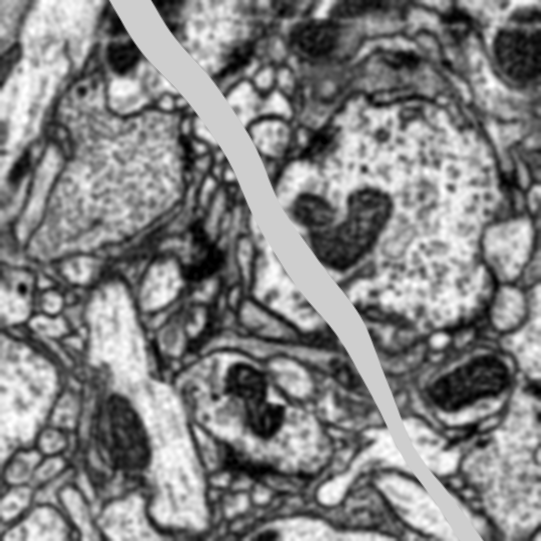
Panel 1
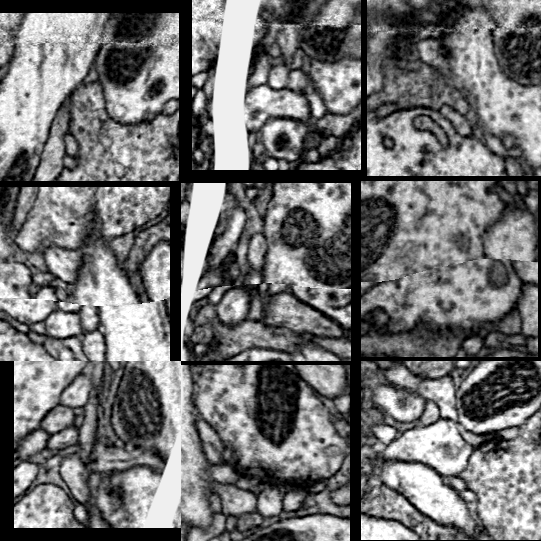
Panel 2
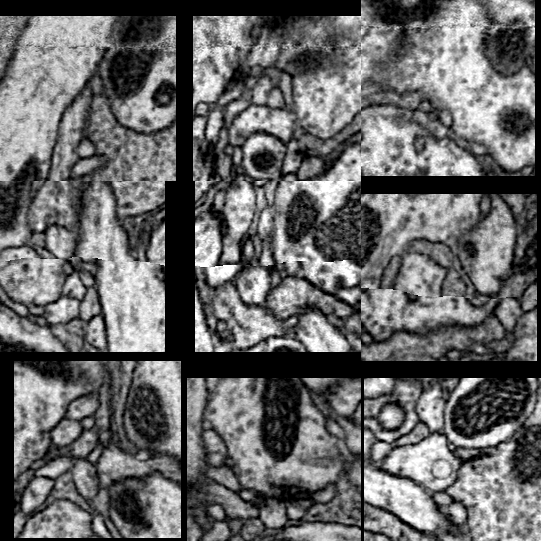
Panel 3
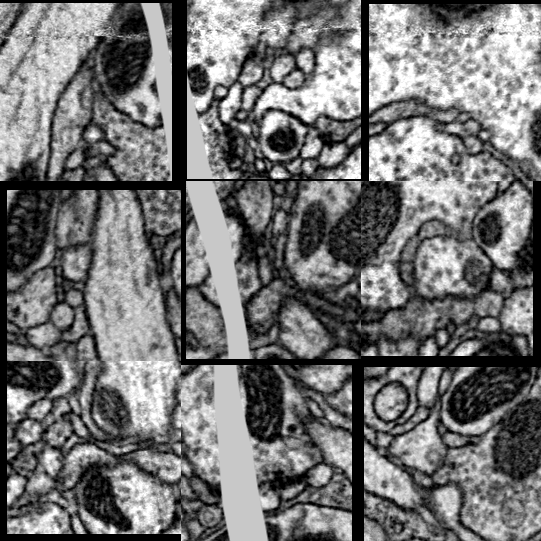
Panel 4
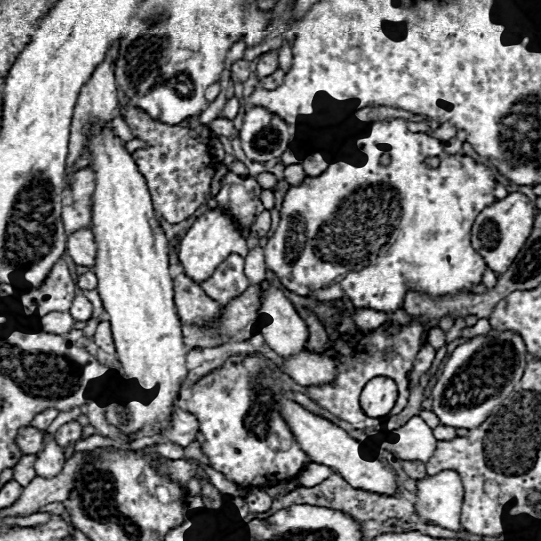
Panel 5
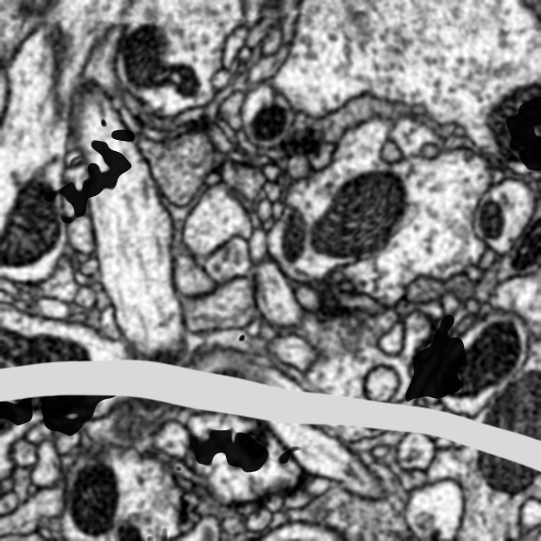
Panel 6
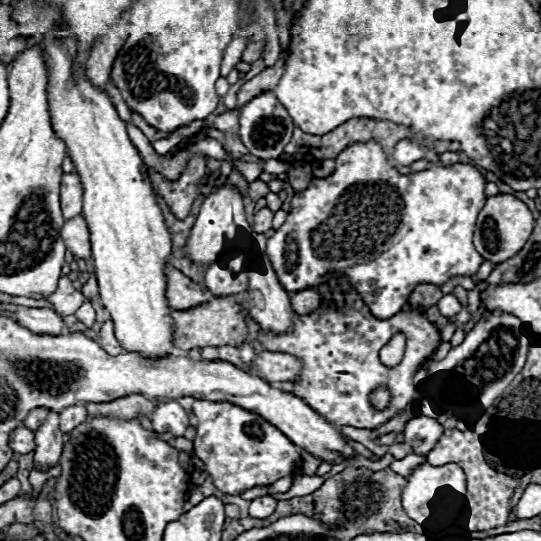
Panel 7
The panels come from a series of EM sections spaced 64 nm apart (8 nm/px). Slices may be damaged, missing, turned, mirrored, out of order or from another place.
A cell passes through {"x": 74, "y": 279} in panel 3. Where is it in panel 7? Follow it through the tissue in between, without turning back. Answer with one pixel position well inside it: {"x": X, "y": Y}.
{"x": 87, "y": 314}

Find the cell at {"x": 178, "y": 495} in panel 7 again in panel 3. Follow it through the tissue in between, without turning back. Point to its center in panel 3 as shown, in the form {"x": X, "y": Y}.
{"x": 159, "y": 519}

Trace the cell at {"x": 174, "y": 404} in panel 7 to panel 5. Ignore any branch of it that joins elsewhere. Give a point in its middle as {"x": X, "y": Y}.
{"x": 183, "y": 427}

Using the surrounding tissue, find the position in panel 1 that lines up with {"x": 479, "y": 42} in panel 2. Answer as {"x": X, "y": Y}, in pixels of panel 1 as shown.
{"x": 475, "y": 39}

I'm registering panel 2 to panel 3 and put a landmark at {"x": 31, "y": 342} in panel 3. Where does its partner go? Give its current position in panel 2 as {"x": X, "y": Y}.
{"x": 29, "y": 356}

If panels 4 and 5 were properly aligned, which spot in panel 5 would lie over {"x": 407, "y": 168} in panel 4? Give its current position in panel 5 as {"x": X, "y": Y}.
{"x": 389, "y": 166}

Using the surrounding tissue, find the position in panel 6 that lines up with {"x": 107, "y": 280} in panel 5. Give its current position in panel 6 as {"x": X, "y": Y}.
{"x": 109, "y": 267}

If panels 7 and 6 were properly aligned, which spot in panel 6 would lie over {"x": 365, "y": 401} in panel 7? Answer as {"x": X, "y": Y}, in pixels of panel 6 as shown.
{"x": 367, "y": 388}

